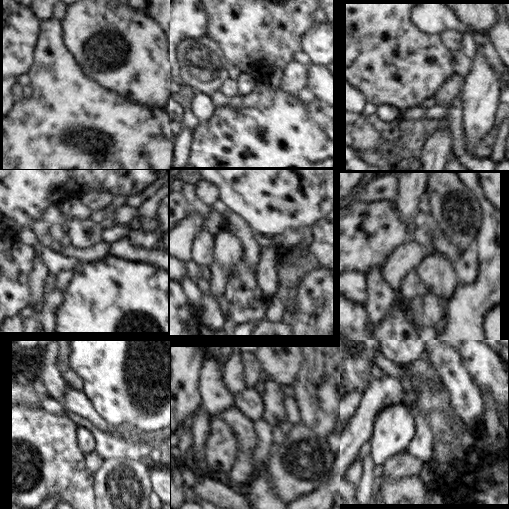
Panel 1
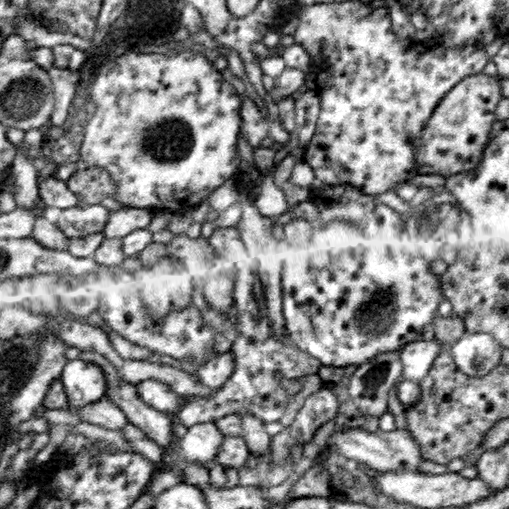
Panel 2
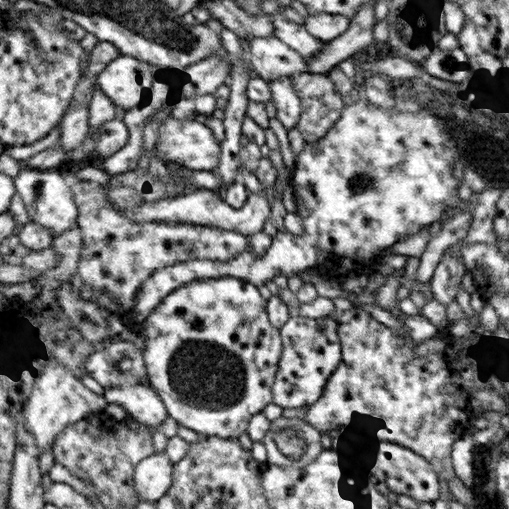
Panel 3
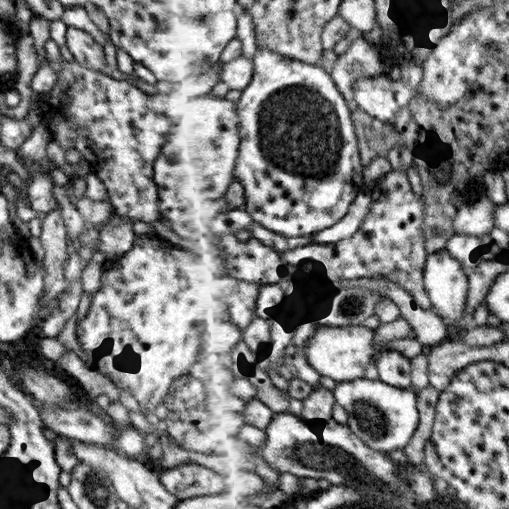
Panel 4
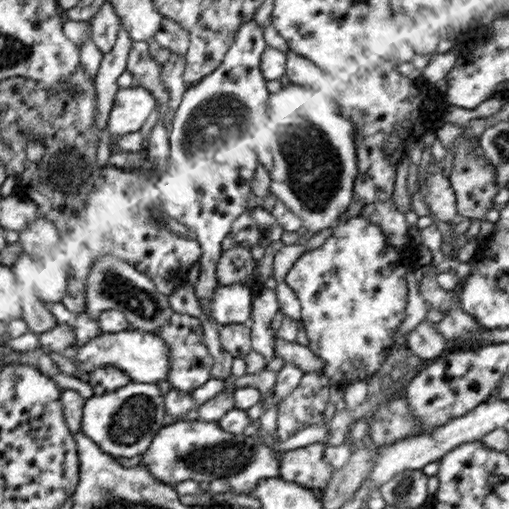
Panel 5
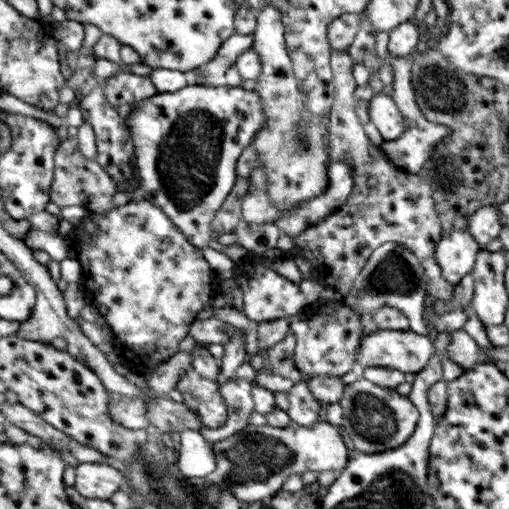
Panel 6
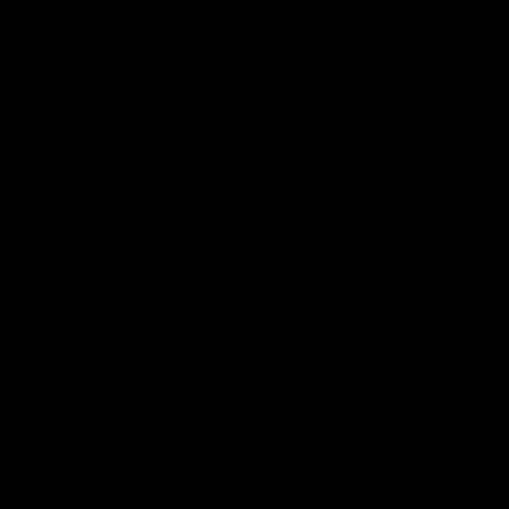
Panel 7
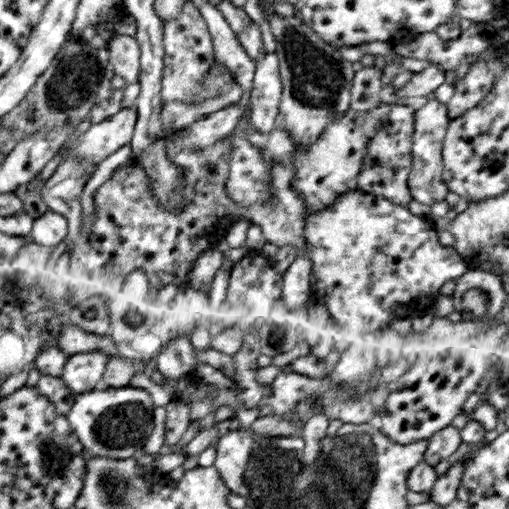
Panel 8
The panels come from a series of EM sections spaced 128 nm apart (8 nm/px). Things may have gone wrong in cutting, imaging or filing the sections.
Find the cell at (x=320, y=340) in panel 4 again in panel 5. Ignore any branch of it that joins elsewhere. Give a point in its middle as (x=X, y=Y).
(x=142, y=358)

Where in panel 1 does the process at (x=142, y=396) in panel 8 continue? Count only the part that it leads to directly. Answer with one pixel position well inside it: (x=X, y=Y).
(x=397, y=426)

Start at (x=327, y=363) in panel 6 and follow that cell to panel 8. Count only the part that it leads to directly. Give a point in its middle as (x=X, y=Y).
(x=139, y=325)

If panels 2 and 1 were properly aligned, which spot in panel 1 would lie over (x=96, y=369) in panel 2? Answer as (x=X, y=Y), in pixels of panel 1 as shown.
(x=381, y=415)

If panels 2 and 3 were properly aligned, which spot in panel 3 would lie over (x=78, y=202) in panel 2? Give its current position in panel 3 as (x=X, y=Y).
(x=303, y=86)

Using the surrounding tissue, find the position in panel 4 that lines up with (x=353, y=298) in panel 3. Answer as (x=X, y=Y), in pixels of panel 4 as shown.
(x=148, y=227)

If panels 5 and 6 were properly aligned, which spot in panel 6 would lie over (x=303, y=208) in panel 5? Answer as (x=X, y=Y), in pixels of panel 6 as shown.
(x=199, y=204)

